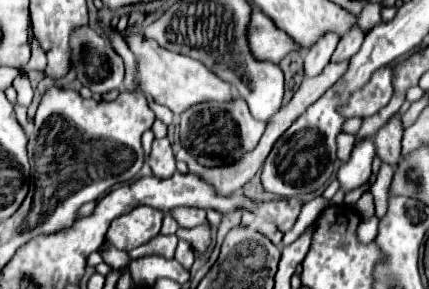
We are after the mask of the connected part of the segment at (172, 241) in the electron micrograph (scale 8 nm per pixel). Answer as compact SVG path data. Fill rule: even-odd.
M175 234L158 235L148 243L133 249L129 252L131 260L138 259L146 255L159 255L167 259L174 257L178 244L178 238Z

